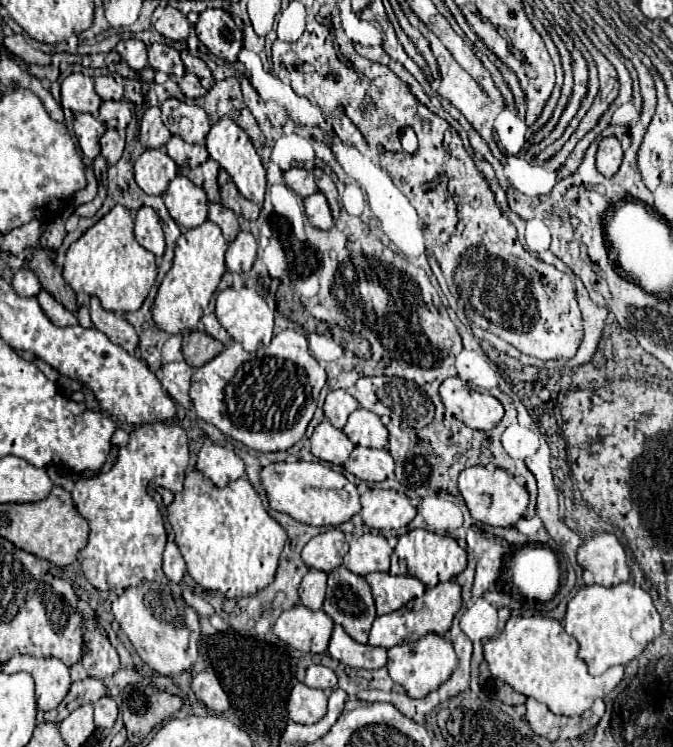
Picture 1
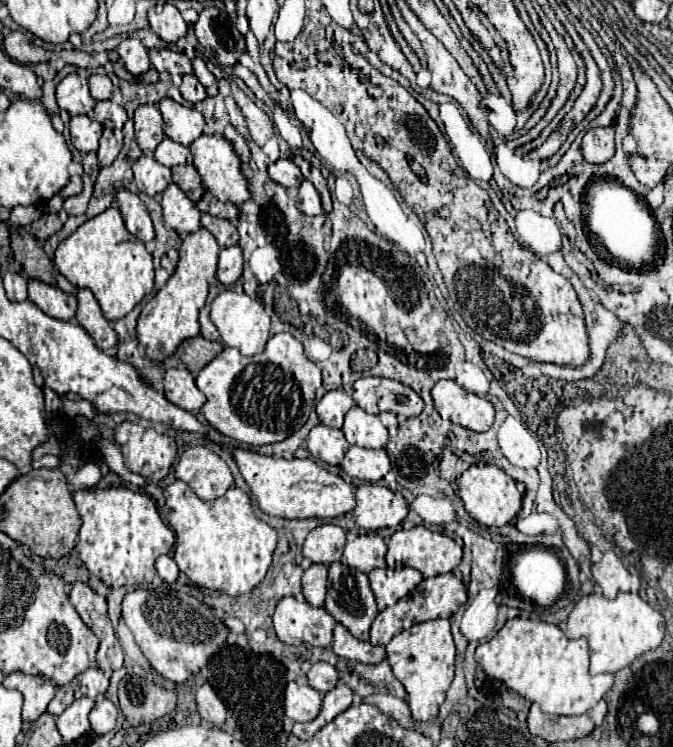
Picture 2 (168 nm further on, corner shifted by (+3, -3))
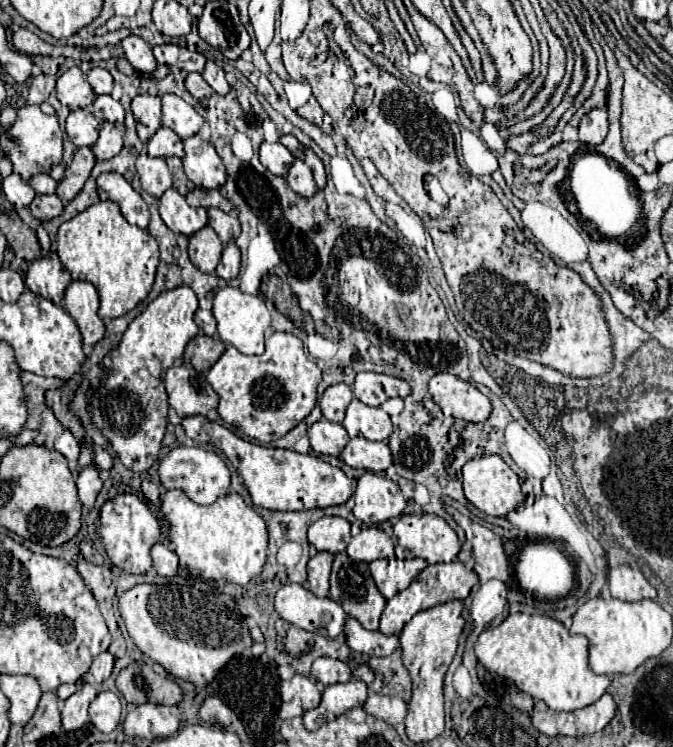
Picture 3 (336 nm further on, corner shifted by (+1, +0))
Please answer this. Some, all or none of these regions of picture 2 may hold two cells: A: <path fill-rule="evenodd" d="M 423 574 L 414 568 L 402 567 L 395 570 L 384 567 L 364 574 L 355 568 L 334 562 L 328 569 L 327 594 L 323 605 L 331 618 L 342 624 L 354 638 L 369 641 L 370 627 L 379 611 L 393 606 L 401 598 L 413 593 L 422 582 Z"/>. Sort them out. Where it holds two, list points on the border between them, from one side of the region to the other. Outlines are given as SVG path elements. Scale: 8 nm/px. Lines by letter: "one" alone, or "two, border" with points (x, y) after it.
A: two, border (367, 575), (369, 587), (373, 593), (378, 611)

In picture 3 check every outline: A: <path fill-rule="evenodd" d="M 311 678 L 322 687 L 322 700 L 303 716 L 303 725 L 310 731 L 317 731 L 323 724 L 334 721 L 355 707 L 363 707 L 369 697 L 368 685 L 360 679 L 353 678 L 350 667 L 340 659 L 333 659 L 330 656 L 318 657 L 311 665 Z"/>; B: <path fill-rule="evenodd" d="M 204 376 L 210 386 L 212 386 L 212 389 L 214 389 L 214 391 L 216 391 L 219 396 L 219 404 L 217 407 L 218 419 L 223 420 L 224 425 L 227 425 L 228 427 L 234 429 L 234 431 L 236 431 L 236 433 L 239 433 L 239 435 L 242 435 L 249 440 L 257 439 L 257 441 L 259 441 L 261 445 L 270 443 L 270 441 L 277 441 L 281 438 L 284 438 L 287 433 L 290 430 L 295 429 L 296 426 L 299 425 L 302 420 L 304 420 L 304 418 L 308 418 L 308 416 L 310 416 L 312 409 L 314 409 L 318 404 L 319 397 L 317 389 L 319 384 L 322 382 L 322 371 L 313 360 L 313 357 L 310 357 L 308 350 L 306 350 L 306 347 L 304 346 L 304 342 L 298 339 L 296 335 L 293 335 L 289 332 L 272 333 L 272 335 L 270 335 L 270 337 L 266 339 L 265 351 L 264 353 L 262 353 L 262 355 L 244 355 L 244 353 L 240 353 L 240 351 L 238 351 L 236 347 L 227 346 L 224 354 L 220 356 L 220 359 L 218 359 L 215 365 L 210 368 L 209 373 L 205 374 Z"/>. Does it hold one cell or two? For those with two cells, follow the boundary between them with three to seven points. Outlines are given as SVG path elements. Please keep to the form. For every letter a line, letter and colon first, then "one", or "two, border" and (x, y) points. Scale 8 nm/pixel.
A: two, border (353, 678), (345, 682), (334, 682), (322, 687)
B: one

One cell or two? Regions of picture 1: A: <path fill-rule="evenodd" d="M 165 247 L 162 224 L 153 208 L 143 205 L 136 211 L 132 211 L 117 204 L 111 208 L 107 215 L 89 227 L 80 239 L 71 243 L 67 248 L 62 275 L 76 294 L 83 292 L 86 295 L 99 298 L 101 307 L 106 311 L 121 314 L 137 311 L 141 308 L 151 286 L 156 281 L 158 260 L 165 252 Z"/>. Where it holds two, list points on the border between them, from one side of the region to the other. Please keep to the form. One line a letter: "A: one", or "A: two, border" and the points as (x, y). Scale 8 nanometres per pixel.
A: two, border (133, 211), (134, 238), (158, 259)

